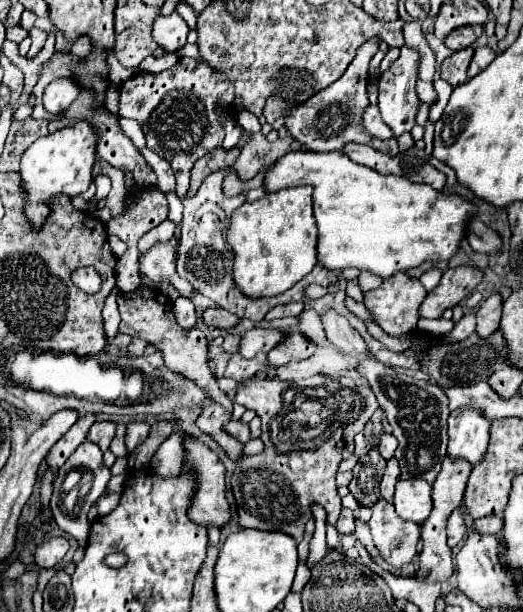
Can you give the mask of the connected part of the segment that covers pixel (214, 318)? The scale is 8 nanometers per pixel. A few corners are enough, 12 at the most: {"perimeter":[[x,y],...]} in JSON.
{"perimeter":[[207,307],[203,323],[219,329],[229,329],[239,321],[237,315]]}

